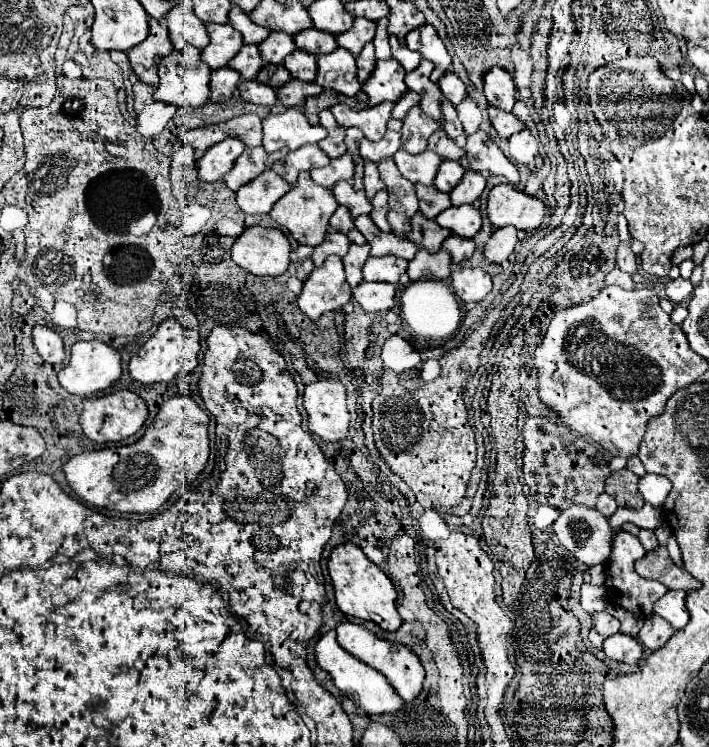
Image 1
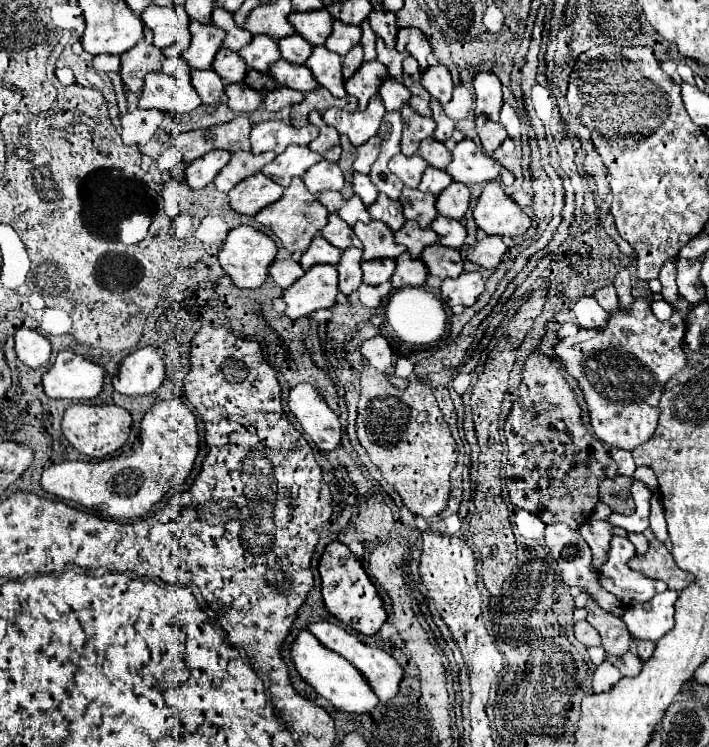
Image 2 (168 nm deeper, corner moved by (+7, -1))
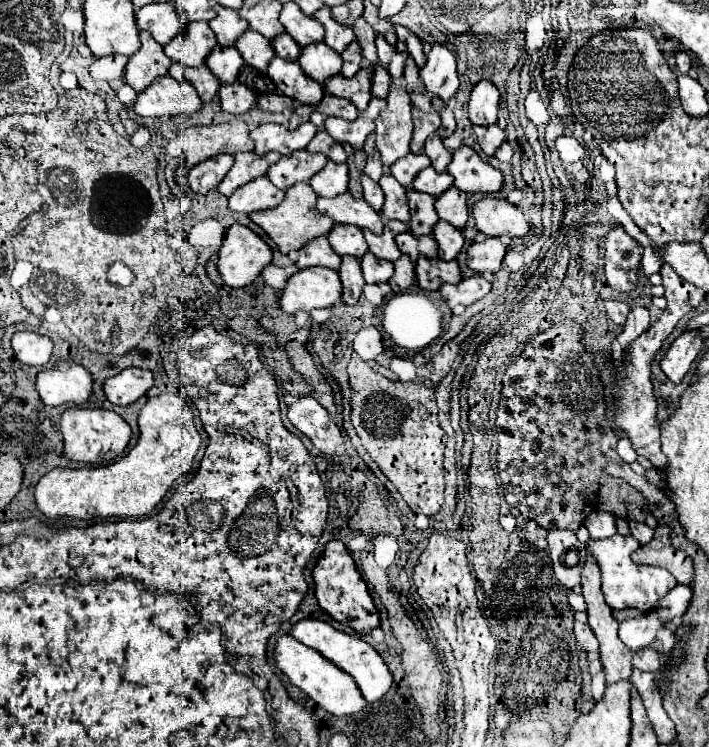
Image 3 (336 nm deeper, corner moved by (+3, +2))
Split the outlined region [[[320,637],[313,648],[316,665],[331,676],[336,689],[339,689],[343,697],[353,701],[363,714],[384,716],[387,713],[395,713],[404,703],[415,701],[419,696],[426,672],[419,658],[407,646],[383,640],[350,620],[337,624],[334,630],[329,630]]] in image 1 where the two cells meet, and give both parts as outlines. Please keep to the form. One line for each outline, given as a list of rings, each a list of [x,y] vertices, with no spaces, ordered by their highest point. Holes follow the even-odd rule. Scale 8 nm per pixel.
[[[350,620],[337,624],[334,631],[336,632],[336,642],[341,648],[347,650],[352,657],[358,658],[360,662],[371,666],[371,669],[378,670],[379,673],[383,674],[383,677],[387,678],[389,685],[394,689],[394,693],[403,698],[404,703],[415,701],[422,690],[426,672],[421,661],[412,650],[403,644],[383,640]]]
[[[329,630],[320,636],[319,641],[314,646],[316,665],[323,669],[335,684],[336,689],[342,693],[343,697],[350,699],[362,710],[365,715],[384,716],[387,713],[395,713],[404,705],[403,698],[400,698],[394,689],[389,685],[387,678],[378,670],[371,669],[371,666],[360,662],[358,658],[352,657],[347,650],[341,648],[336,642],[336,632]]]

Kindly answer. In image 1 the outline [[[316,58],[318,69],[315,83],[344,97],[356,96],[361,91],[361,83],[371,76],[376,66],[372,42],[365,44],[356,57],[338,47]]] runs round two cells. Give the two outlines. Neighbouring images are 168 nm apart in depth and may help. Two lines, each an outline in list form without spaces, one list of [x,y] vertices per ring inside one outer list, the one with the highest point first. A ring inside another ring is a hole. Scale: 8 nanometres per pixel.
[[[368,42],[363,47],[363,50],[359,52],[356,56],[356,66],[357,66],[357,79],[359,82],[363,83],[371,76],[375,66],[376,58],[374,56],[374,45],[372,42]]]
[[[338,47],[329,54],[320,54],[316,58],[316,84],[344,97],[354,97],[361,91],[361,82],[357,79],[356,57],[351,52]]]

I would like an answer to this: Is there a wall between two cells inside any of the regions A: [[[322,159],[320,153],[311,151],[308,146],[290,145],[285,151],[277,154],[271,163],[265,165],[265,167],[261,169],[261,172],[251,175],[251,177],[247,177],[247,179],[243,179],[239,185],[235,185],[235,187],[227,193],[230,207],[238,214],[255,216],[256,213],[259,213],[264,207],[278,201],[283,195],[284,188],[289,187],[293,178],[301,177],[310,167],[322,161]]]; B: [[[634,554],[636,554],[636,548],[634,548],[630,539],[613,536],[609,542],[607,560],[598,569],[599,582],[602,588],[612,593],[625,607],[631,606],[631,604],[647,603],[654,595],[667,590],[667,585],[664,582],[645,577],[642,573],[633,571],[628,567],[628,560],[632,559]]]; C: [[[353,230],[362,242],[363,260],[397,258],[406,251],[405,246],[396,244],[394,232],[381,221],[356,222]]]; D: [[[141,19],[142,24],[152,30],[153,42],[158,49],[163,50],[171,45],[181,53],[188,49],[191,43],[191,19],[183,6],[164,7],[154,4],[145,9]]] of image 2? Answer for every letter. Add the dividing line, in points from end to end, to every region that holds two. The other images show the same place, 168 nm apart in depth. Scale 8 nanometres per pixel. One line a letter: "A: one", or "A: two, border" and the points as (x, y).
A: two, border (261, 172), (272, 178), (283, 188)
B: one
C: one
D: one

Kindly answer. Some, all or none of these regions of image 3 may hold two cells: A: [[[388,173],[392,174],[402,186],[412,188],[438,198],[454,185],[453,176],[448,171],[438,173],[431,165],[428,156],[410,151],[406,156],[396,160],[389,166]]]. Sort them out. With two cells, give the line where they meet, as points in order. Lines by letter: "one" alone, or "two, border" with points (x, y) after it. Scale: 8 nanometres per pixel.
A: two, border (431, 165), (424, 167), (414, 177), (411, 181), (411, 187)

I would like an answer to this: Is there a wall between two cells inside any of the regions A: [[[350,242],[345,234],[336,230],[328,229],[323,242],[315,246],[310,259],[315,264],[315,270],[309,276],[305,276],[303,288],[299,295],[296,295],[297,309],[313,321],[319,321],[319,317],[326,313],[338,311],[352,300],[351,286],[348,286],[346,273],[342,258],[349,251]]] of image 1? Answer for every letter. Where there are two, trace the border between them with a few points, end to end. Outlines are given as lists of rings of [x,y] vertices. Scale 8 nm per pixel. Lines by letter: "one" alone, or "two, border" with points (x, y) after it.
A: two, border (341, 258), (332, 254), (319, 266), (315, 267)

